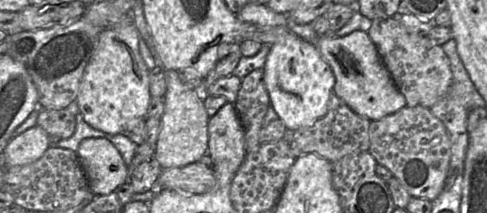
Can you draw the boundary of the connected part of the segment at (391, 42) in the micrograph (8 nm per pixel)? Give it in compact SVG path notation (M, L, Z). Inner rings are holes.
M394 17L374 19L363 30L367 31L383 64L404 95L406 106L430 108L448 93L452 71L449 58L440 45L434 44L427 36L421 37L409 32Z

